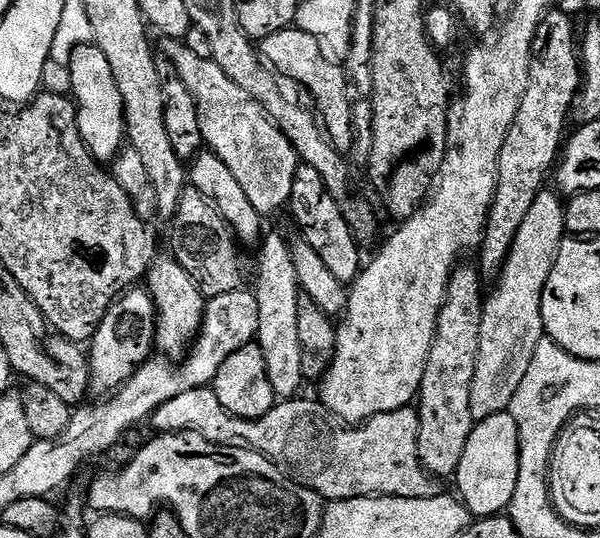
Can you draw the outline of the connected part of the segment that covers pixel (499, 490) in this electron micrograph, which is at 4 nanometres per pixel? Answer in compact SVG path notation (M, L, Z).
M510 412L495 414L489 418L481 418L473 425L470 440L466 440L466 452L462 452L462 464L458 464L454 475L454 483L460 491L459 497L468 507L469 515L477 519L500 516L507 511L512 502L514 488L518 488L520 475L520 433L518 424Z

